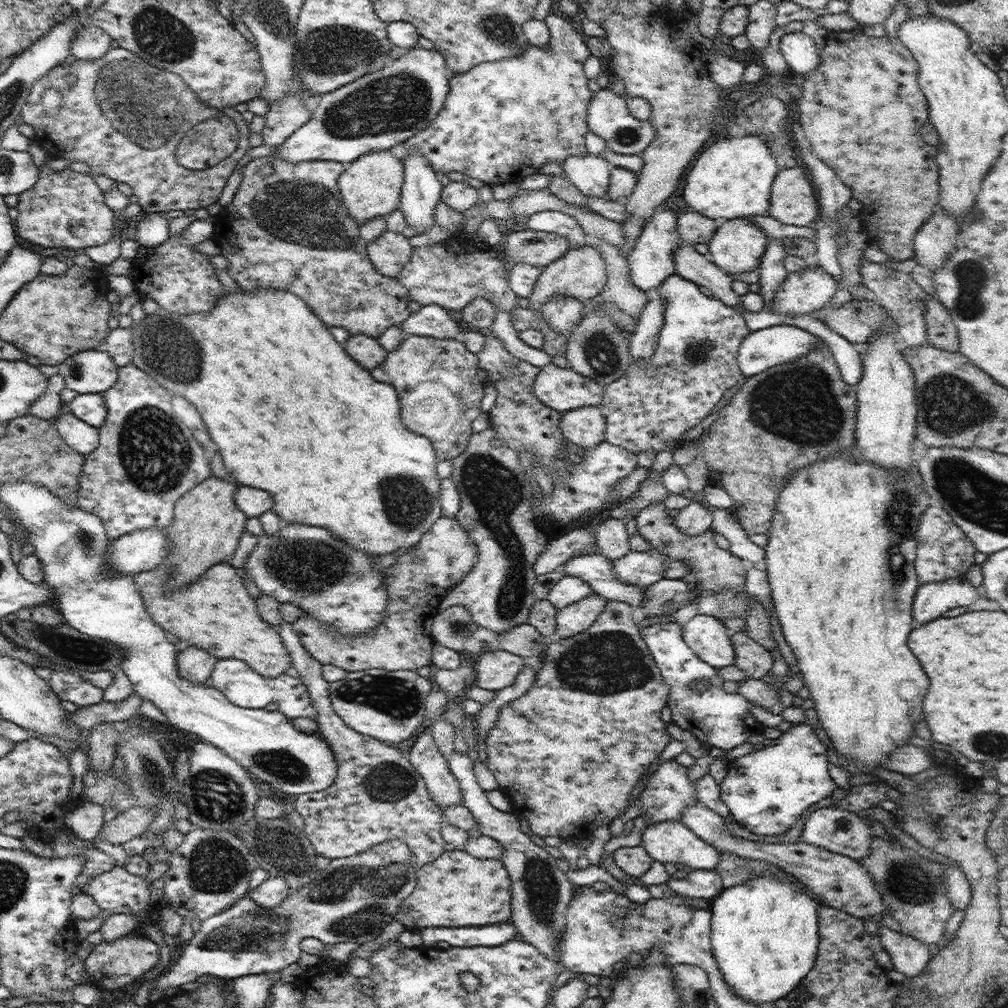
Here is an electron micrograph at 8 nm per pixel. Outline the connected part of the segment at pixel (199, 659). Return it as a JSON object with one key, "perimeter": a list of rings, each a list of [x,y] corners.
{"perimeter":[[[184,648],[178,653],[178,673],[180,679],[190,681],[196,685],[204,685],[211,678],[218,659],[206,654],[200,648]]]}

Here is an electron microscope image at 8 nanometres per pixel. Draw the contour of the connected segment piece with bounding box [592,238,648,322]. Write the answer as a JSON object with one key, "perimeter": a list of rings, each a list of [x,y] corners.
{"perimeter":[[[602,238],[592,242],[603,256],[607,270],[606,286],[601,294],[594,298],[594,303],[600,305],[606,301],[613,302],[620,311],[632,316],[638,322],[648,297],[644,291],[633,285],[627,257],[622,256],[624,248],[608,244]]]}

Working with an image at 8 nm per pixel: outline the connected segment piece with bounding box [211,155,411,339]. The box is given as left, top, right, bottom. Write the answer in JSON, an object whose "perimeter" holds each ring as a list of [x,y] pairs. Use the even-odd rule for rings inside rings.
{"perimeter":[[[272,155],[253,158],[241,170],[242,181],[238,190],[236,190],[234,199],[214,221],[214,234],[211,239],[216,242],[216,246],[220,247],[220,255],[224,256],[228,261],[227,273],[244,291],[251,293],[260,287],[263,289],[280,288],[280,291],[294,292],[296,296],[300,296],[304,300],[304,304],[308,304],[312,314],[316,314],[316,317],[322,320],[324,325],[342,327],[351,332],[352,335],[362,334],[377,339],[386,329],[394,325],[400,325],[410,317],[411,312],[408,310],[408,302],[411,301],[411,298],[409,297],[409,292],[397,279],[388,278],[380,274],[369,259],[367,243],[360,237],[359,224],[348,215],[348,209],[344,205],[344,200],[337,186],[338,177],[345,172],[346,167],[347,165],[334,160],[288,162],[278,157],[273,158]],[[264,164],[272,164],[274,166],[274,172],[270,176],[258,174],[260,167],[264,166]]]}

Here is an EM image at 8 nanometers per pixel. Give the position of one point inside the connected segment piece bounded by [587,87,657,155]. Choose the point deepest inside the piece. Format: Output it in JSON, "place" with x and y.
{"place":[608,116]}

